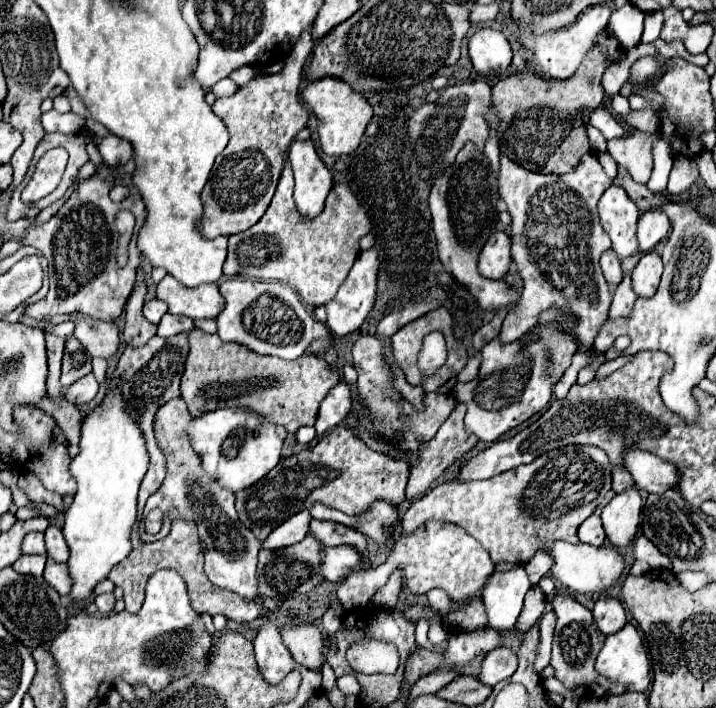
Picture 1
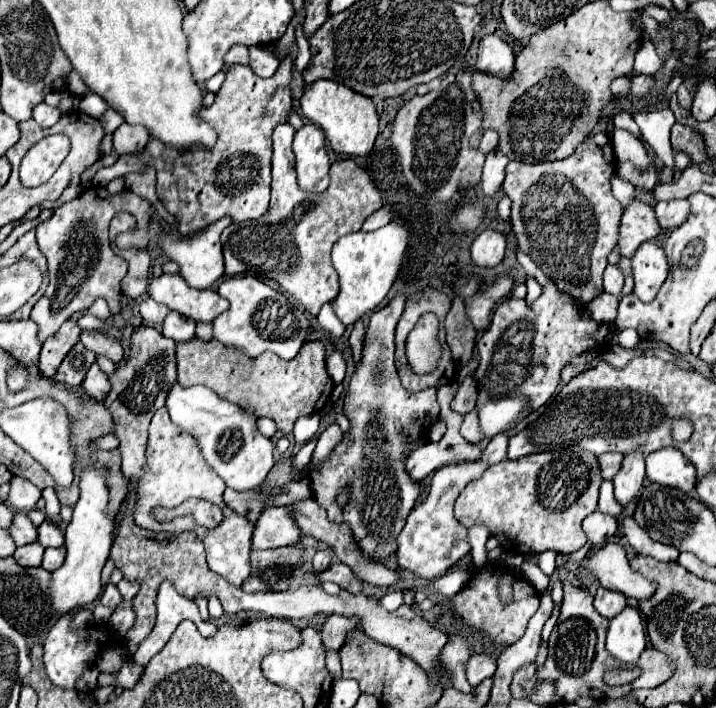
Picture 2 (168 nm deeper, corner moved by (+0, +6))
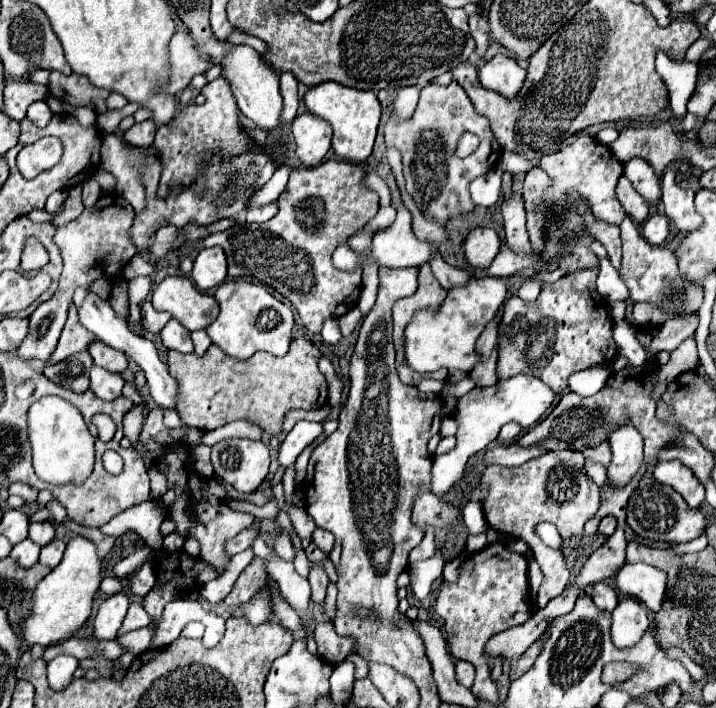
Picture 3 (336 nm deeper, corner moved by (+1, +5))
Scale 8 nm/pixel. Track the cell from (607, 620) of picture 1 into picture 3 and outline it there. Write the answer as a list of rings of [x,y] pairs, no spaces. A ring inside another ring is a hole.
[[[595,583],[591,597],[593,597],[593,603],[595,603],[599,609],[609,611],[609,613],[615,609],[615,605],[619,605],[619,595],[617,595],[617,591],[615,591],[611,585],[607,585],[607,583]]]

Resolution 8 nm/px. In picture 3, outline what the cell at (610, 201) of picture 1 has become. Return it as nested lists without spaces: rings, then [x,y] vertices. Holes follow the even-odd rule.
[[[651,215],[647,217],[647,221],[643,221],[643,227],[641,227],[641,233],[643,237],[653,243],[653,245],[661,245],[667,235],[669,235],[669,221],[665,215]]]

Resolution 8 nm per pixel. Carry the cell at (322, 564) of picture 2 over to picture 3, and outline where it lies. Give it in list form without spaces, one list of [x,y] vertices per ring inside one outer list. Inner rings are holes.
[[[319,563],[313,565],[313,569],[309,573],[309,583],[311,583],[311,591],[313,591],[311,599],[315,603],[323,603],[325,601],[325,589],[327,589],[327,583],[329,583],[329,577],[327,577],[323,565],[319,565]]]

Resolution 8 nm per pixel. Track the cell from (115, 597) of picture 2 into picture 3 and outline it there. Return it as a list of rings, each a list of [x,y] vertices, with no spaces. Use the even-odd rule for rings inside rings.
[[[125,591],[115,593],[109,599],[105,599],[95,617],[95,637],[97,639],[115,639],[121,627],[121,621],[125,619],[127,607],[129,607],[129,595]]]

